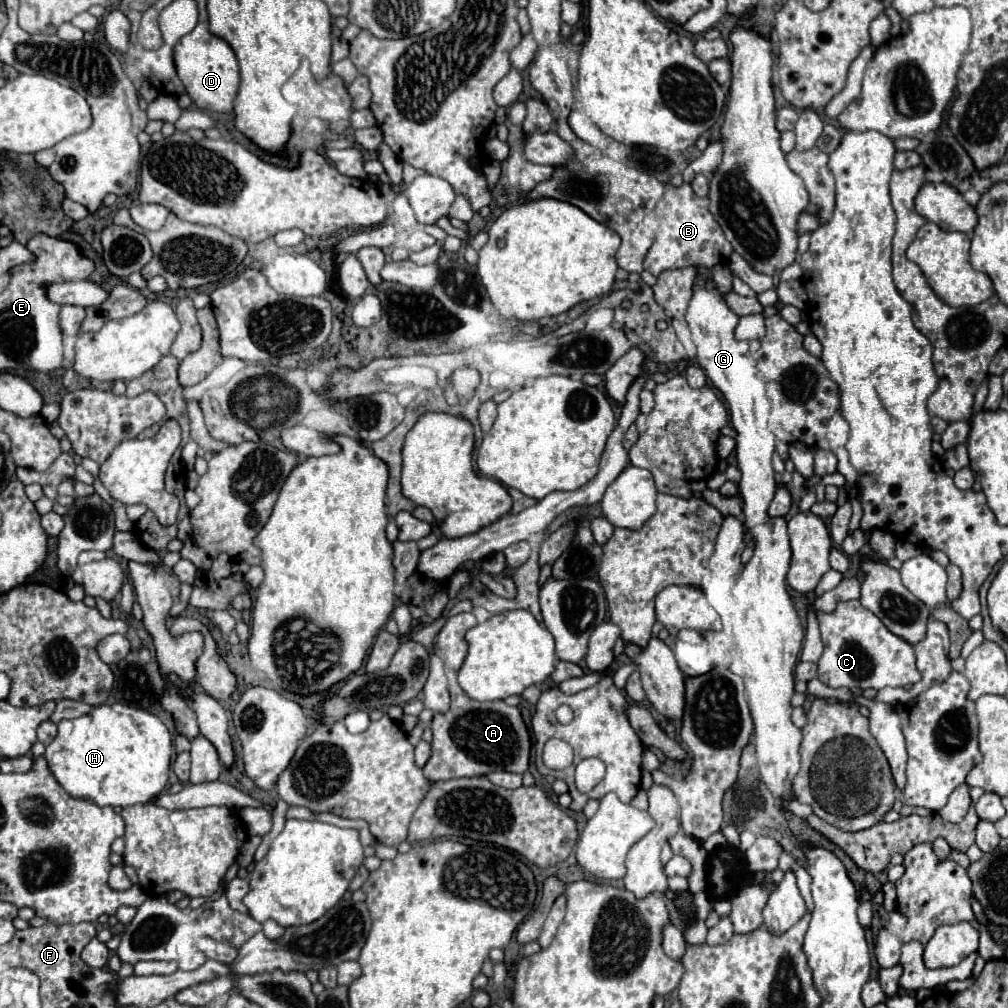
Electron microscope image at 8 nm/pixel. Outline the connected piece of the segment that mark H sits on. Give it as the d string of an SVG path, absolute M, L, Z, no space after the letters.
M100 704L90 714L62 720L44 758L56 782L72 796L98 806L134 806L156 798L169 780L172 738L150 712L126 704Z

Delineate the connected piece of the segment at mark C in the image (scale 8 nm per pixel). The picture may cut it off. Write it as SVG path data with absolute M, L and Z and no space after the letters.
M858 600L840 602L836 612L824 614L816 612L824 642L824 654L818 662L818 680L832 688L886 688L886 686L912 686L920 682L920 672L916 668L914 646L904 638L892 634L878 616L864 608Z

